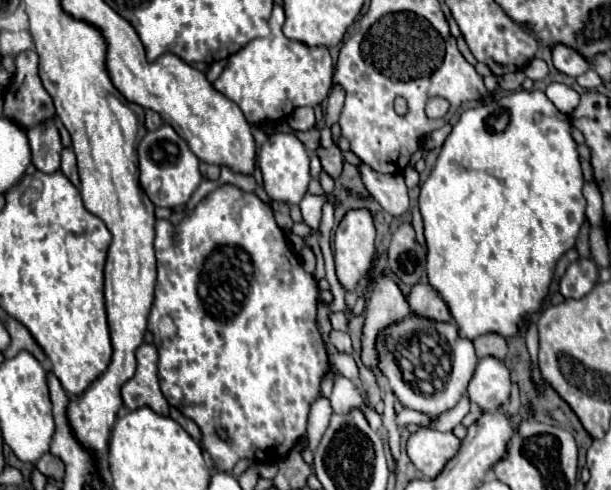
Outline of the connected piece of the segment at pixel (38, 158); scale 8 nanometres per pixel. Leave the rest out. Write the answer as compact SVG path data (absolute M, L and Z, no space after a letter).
M47 118L45 122L29 128L27 136L33 152L33 166L41 172L59 170L63 146L61 146L61 136L55 118Z

